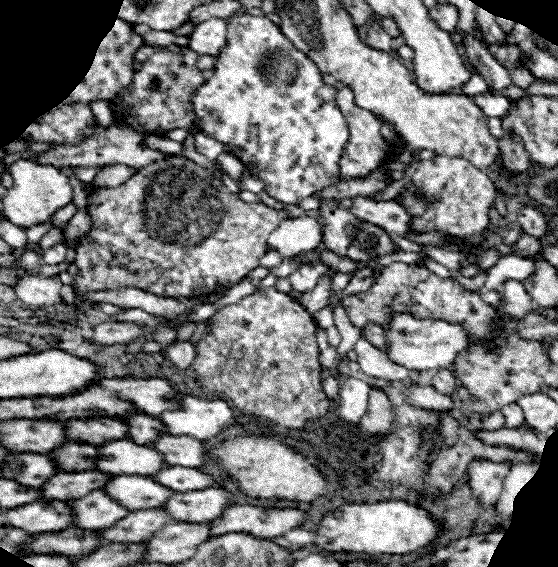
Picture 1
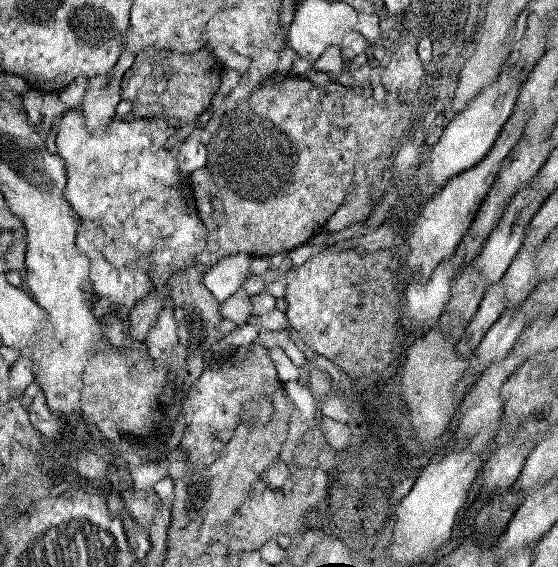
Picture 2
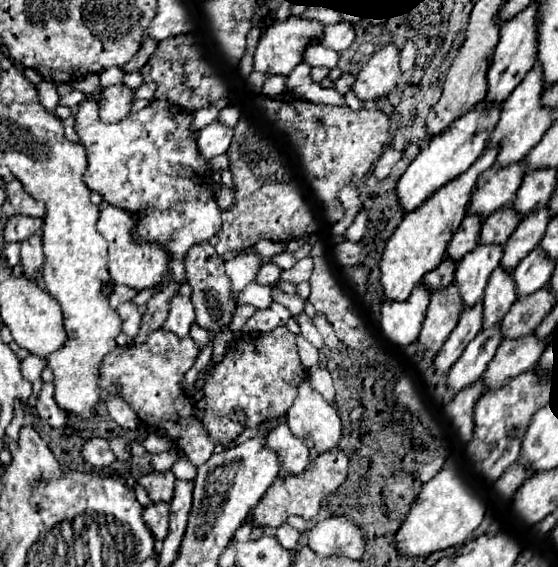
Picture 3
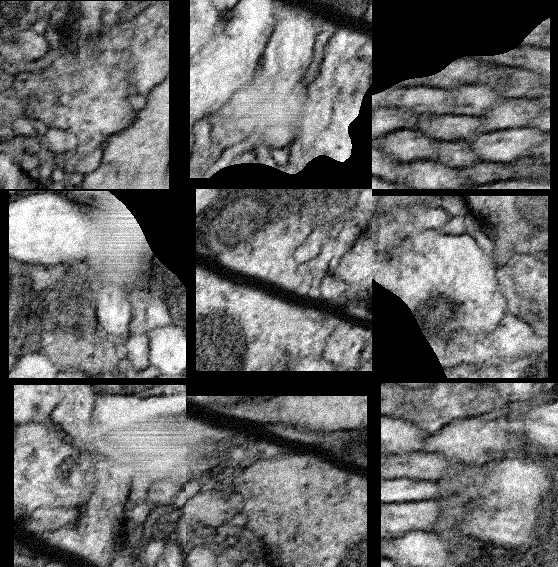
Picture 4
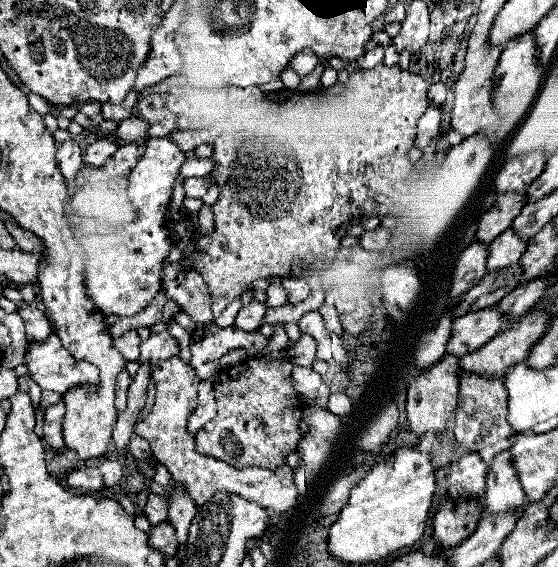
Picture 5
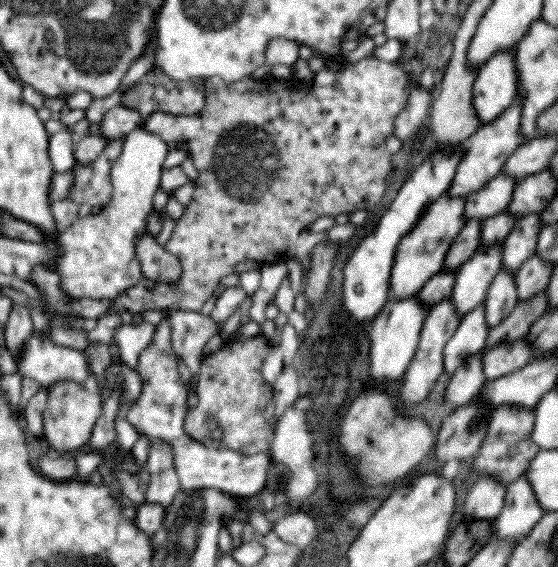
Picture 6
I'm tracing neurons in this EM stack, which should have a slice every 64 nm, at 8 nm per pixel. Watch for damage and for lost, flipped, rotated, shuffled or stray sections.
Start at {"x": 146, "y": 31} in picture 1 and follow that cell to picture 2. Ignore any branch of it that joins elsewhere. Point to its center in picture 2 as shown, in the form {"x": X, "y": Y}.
{"x": 125, "y": 64}

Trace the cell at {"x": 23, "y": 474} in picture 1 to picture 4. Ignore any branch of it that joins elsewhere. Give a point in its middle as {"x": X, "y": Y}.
{"x": 405, "y": 144}

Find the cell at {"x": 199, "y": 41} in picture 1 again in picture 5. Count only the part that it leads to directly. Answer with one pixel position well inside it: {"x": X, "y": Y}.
{"x": 98, "y": 152}

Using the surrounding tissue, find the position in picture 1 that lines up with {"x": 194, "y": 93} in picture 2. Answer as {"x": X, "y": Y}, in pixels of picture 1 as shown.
{"x": 156, "y": 114}

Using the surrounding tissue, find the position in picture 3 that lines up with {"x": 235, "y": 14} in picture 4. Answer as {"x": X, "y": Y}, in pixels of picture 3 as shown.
{"x": 102, "y": 297}

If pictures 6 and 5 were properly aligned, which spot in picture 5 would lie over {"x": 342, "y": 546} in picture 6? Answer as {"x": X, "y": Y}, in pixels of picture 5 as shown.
{"x": 314, "y": 530}

